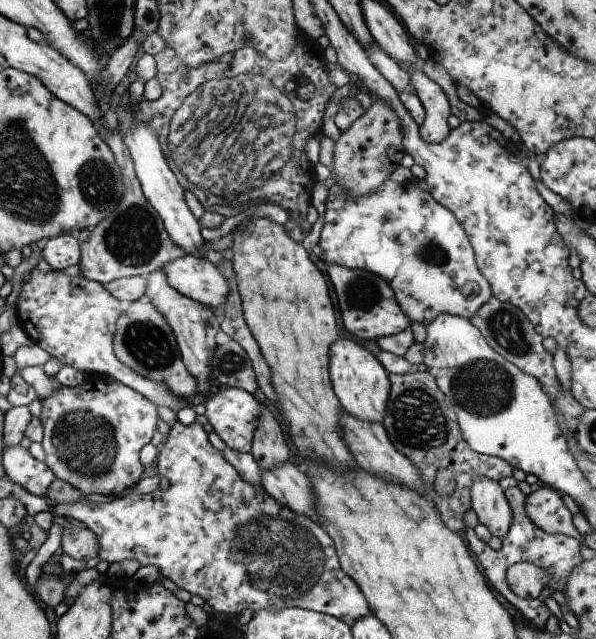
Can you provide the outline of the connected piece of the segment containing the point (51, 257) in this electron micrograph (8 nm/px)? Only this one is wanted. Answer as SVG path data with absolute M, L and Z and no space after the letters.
M62 234L42 244L41 255L54 270L62 271L81 260L81 243L70 234Z

